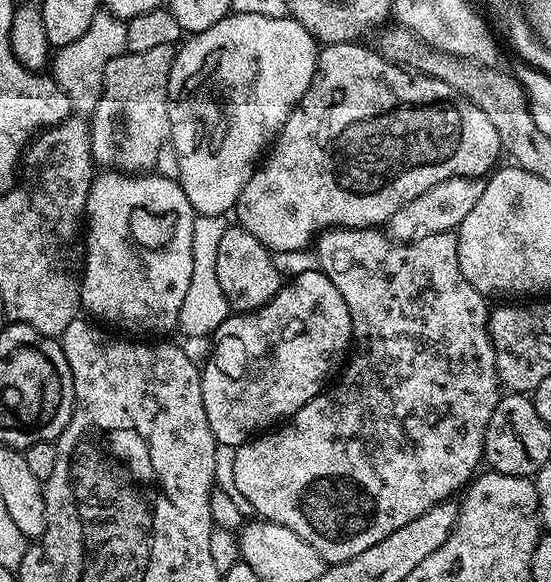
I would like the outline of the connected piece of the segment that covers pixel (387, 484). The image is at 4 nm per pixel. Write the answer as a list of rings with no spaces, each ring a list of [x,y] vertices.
[[[339,227],[318,234],[317,249],[317,268],[321,269],[324,275],[328,275],[328,279],[332,279],[336,291],[340,291],[344,303],[348,303],[348,315],[352,319],[354,332],[350,366],[348,361],[341,370],[342,378],[340,373],[329,388],[318,393],[304,407],[300,407],[300,411],[296,411],[294,416],[281,427],[263,432],[235,448],[232,476],[236,479],[236,487],[233,492],[247,506],[250,504],[258,512],[255,514],[259,518],[280,523],[288,527],[288,531],[296,531],[296,535],[300,535],[300,539],[311,545],[322,556],[323,561],[337,563],[350,561],[356,555],[360,555],[360,551],[368,551],[368,547],[380,543],[385,537],[392,535],[392,531],[412,523],[412,519],[424,515],[424,511],[439,505],[441,501],[451,500],[457,489],[462,491],[469,486],[484,461],[482,456],[484,431],[488,427],[488,419],[492,419],[492,411],[500,396],[500,382],[496,371],[496,355],[490,342],[487,298],[476,287],[472,287],[472,283],[468,283],[468,279],[464,279],[460,271],[457,232],[424,235],[415,241],[395,241],[378,227],[368,229]]]

